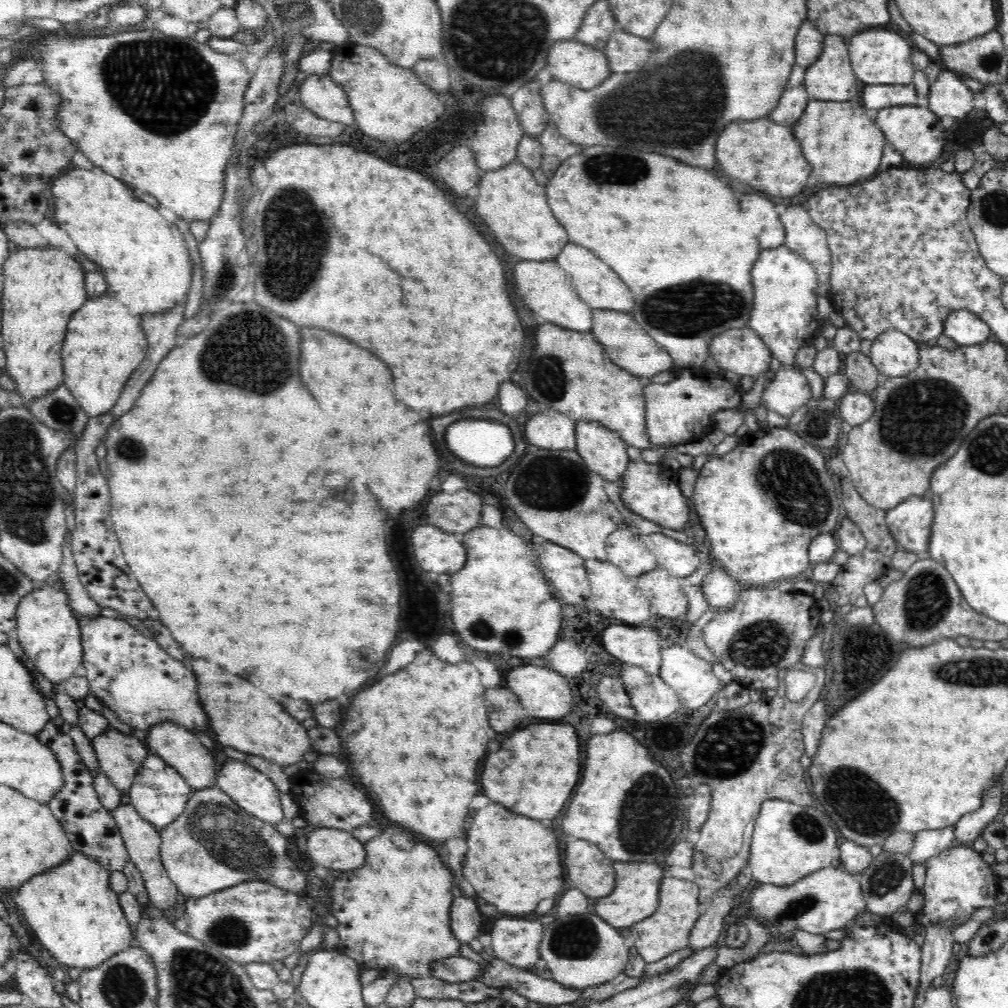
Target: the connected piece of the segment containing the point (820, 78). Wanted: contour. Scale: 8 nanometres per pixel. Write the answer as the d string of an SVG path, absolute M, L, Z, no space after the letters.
M824 35L824 48L820 49L819 57L805 67L804 84L809 100L844 102L860 99L862 83L853 75L846 45L846 39L843 36Z

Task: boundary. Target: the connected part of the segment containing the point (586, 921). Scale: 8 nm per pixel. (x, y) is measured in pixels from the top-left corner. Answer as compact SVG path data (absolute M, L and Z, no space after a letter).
M590 912L560 916L554 922L544 924L538 952L554 981L578 991L613 980L626 970L630 959L625 939L618 930Z

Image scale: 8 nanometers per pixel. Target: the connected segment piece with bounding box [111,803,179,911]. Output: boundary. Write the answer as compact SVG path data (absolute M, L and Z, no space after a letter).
M120 803L111 812L111 815L116 821L116 826L119 828L121 838L127 848L129 860L132 861L136 868L141 872L146 892L148 892L148 896L152 899L152 904L162 911L174 906L179 890L170 880L170 877L167 875L167 872L161 863L158 829L156 829L150 821L144 820L144 817L141 817L140 813L136 810L136 807L130 803Z

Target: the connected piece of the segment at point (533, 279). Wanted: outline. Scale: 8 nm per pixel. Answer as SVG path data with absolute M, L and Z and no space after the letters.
M520 260L514 264L514 286L520 294L522 302L542 316L542 320L552 320L562 328L588 333L591 330L592 311L573 290L573 286L565 276L565 270L554 261Z

